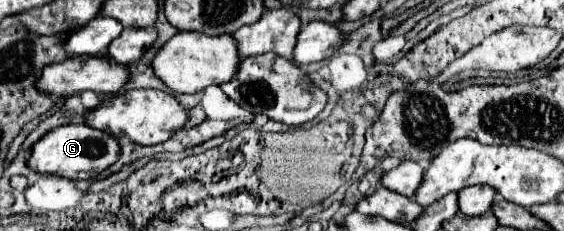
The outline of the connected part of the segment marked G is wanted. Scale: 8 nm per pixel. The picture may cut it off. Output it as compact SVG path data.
M68 124L68 126L58 126L50 130L46 136L42 136L34 146L32 154L26 160L26 166L32 172L42 172L42 174L56 174L60 178L68 180L90 180L98 176L102 170L106 170L110 164L118 160L120 154L120 144L116 136L110 136L106 132L94 130L84 124Z

